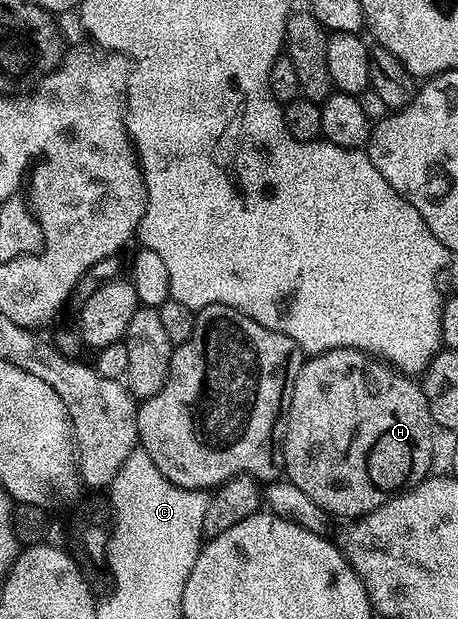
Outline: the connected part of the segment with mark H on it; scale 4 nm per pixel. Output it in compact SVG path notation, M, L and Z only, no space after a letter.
M349 346L337 350L327 350L321 354L305 357L303 364L300 365L298 380L294 380L288 417L284 422L284 474L287 481L298 484L298 488L302 488L302 492L306 492L306 496L310 496L310 500L314 500L314 504L318 504L327 514L333 515L337 519L363 518L364 515L374 512L374 508L386 504L397 494L416 486L429 477L431 470L428 469L432 466L432 453L436 450L436 434L438 435L438 430L430 416L430 404L426 404L424 387L415 377L366 353L365 350L351 350Z

